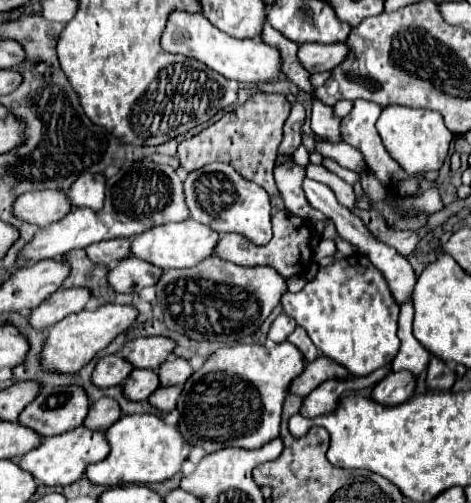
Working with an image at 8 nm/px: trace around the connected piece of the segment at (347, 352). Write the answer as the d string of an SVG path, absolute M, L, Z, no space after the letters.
M354 254L350 258L336 260L332 266L320 268L316 278L308 282L304 290L296 294L286 292L282 296L282 308L308 332L310 340L324 356L346 366L354 376L366 376L384 366L400 348L400 340L396 336L400 308L392 302L380 270L362 254Z

